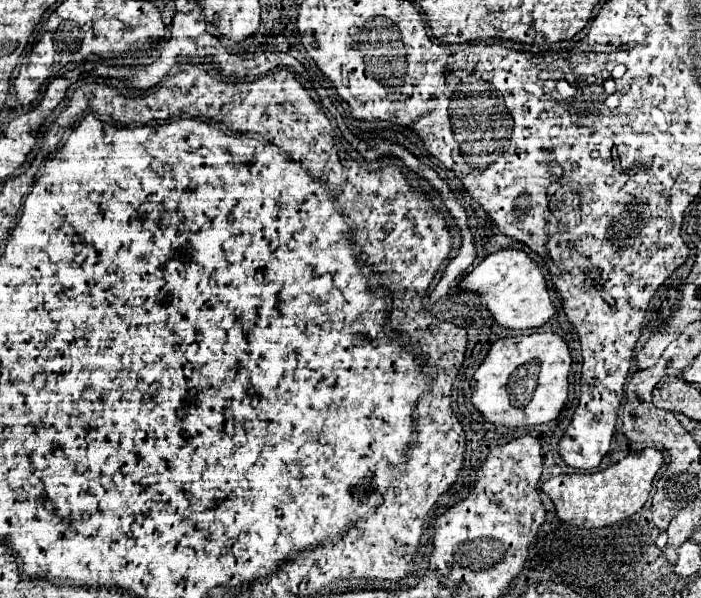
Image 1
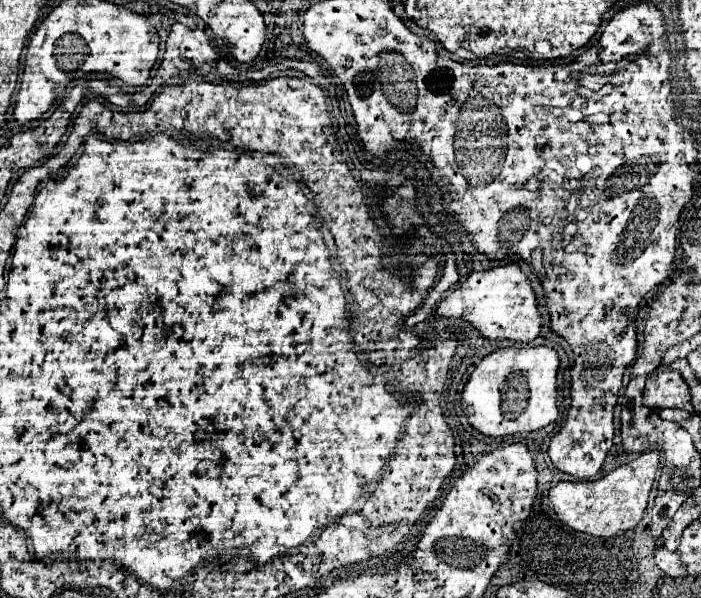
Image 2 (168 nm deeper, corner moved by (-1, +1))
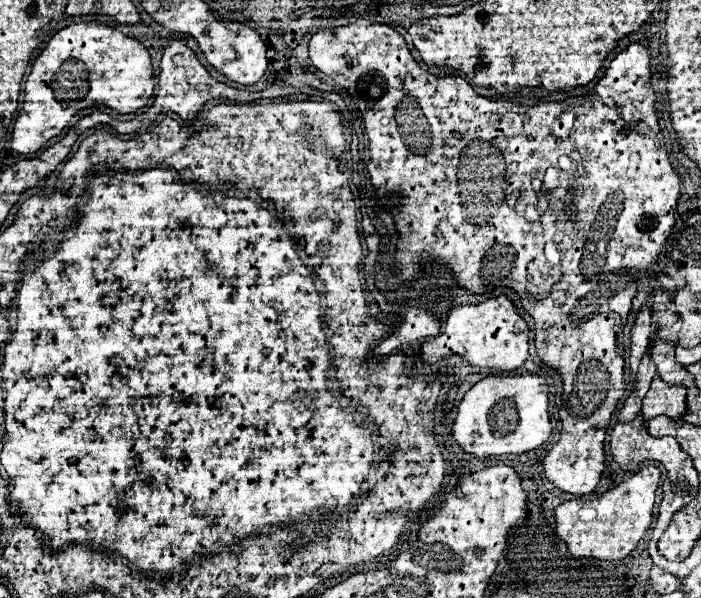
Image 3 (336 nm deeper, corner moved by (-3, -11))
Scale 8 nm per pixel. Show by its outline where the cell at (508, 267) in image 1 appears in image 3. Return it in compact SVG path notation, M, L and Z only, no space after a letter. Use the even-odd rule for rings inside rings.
M506 294L478 304L456 306L450 310L440 334L422 344L422 356L426 362L436 362L452 352L462 354L468 364L480 368L498 368L502 372L516 370L528 358L528 322L518 314L514 302Z

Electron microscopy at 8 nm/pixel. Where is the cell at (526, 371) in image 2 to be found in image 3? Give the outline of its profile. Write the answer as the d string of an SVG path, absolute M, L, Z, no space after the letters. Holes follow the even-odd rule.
M488 374L480 382L476 382L468 394L462 398L458 406L458 416L452 426L452 434L456 442L470 454L478 458L488 458L488 456L502 456L502 454L522 454L536 450L542 446L550 432L550 416L548 416L548 380L546 376L538 374Z

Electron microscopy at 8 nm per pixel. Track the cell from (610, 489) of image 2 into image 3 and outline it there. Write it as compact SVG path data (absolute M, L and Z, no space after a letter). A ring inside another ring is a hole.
M644 466L630 480L618 484L594 500L566 500L558 504L554 508L558 536L568 544L572 556L588 556L600 560L626 558L652 524L658 482L660 470L656 466Z

